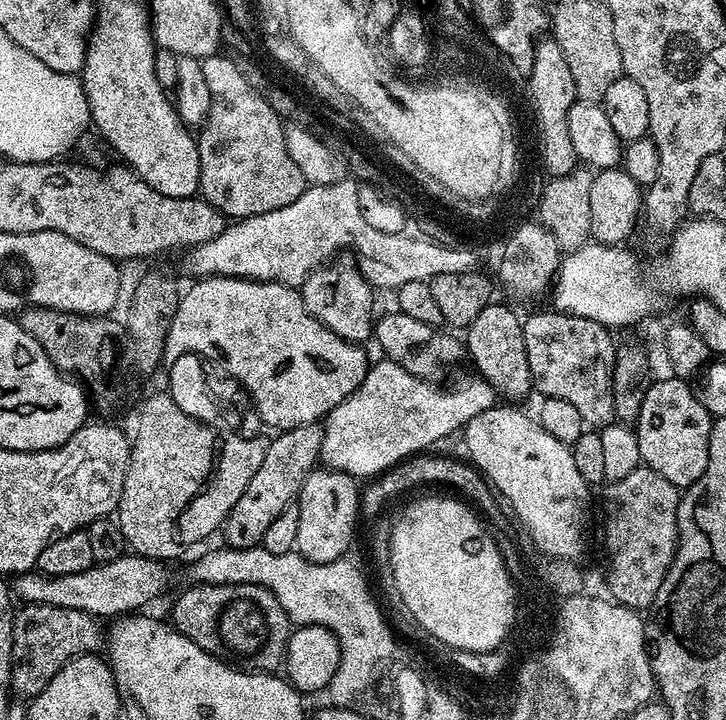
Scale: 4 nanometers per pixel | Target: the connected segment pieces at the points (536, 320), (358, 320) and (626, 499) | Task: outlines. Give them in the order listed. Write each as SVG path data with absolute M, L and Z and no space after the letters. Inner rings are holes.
M555 310L536 312L529 320L523 321L526 342L526 362L530 362L530 378L533 389L544 398L566 398L582 414L585 425L599 430L616 420L614 394L612 393L612 371L616 361L616 344L613 333L603 324L590 318L578 318Z
M329 263L312 271L298 291L310 315L322 326L326 326L338 338L353 342L371 341L374 336L374 315L372 316L372 295L374 289L368 279L360 273L359 267L348 264Z
M641 466L626 474L626 478L611 481L604 490L604 548L608 551L607 595L615 603L625 604L627 608L651 609L676 553L678 538L676 515L681 489L666 482L662 474L650 470L647 466Z

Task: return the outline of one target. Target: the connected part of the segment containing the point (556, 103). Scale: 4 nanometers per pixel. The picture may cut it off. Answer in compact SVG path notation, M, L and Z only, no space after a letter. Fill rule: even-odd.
M545 38L536 44L531 68L527 69L528 100L536 111L536 128L539 141L545 145L545 158L540 164L547 164L552 172L562 176L570 174L578 167L574 154L574 146L570 142L570 134L566 130L566 118L570 114L570 106L577 102L574 90L574 77L570 75L570 66L562 55L562 46L551 38Z

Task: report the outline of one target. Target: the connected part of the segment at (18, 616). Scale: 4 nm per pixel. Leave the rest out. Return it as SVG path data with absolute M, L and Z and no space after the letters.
M24 604L23 607L13 615L12 618L12 683L11 691L16 692L25 698L31 698L42 694L42 690L46 690L46 686L50 682L50 678L54 678L54 674L58 674L58 670L62 670L62 666L66 666L76 656L87 656L96 654L102 648L102 628L98 625L97 617L91 616L89 612L82 610L66 610L62 606L46 606L45 604Z

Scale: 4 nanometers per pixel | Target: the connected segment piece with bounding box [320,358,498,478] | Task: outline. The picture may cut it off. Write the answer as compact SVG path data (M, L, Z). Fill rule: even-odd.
M380 358L368 369L366 378L354 394L350 394L334 410L328 413L322 424L320 438L320 460L335 472L347 472L357 478L376 478L393 469L401 460L423 453L431 444L447 438L451 432L459 433L464 425L478 414L497 407L498 393L483 376L472 374L469 380L461 382L457 388L435 388L435 383L402 370L392 360Z

